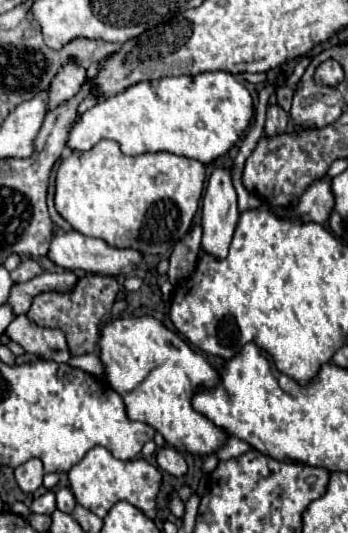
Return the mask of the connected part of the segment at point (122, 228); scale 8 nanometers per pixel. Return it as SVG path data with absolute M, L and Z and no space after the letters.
M101 140L87 152L73 152L57 172L55 208L81 234L101 238L111 246L137 248L143 254L167 254L189 232L205 184L205 166L169 152L125 156L113 140Z

